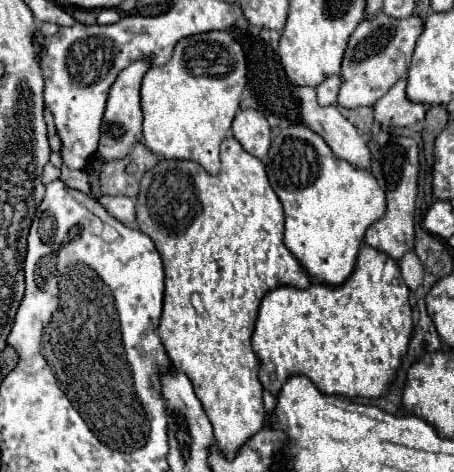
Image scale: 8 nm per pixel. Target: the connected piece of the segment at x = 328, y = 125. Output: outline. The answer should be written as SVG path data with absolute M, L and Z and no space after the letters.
M297 87L297 95L299 95L299 99L301 99L301 117L303 117L303 123L305 123L309 129L313 129L315 133L319 133L319 135L327 141L327 145L333 149L333 153L335 153L339 159L351 163L351 165L357 167L357 169L369 169L369 167L371 167L369 147L367 147L365 139L357 133L357 129L339 113L339 109L337 109L335 105L331 105L331 107L321 107L321 105L317 103L315 89L311 89L311 87Z

